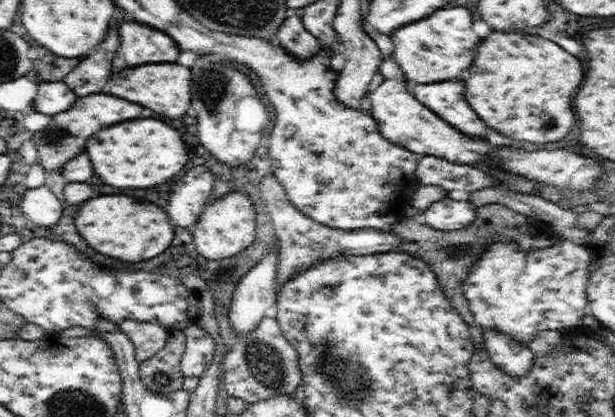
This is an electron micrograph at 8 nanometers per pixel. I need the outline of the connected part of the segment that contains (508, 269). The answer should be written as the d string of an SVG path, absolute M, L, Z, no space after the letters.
M498 239L473 264L460 290L467 298L472 316L482 330L494 329L514 337L516 341L529 346L529 342L540 331L562 329L580 325L588 311L586 285L592 257L586 247L575 242L562 240L542 250L522 252L519 243L508 239Z

